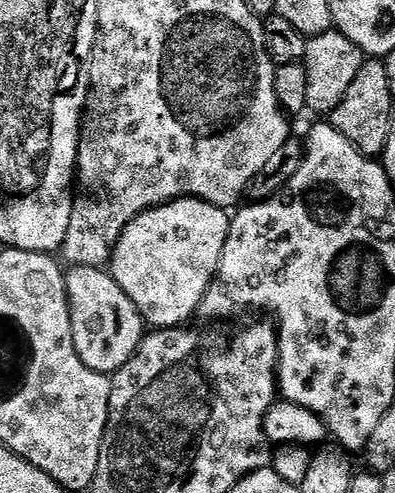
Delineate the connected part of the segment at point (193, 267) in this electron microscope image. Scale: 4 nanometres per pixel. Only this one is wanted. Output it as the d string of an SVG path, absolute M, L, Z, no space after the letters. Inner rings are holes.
M189 197L171 199L160 207L143 211L120 234L120 240L112 251L110 274L122 293L126 293L130 301L134 301L138 313L149 328L176 329L187 324L184 322L199 312L200 302L220 268L231 224L229 212L225 208Z

